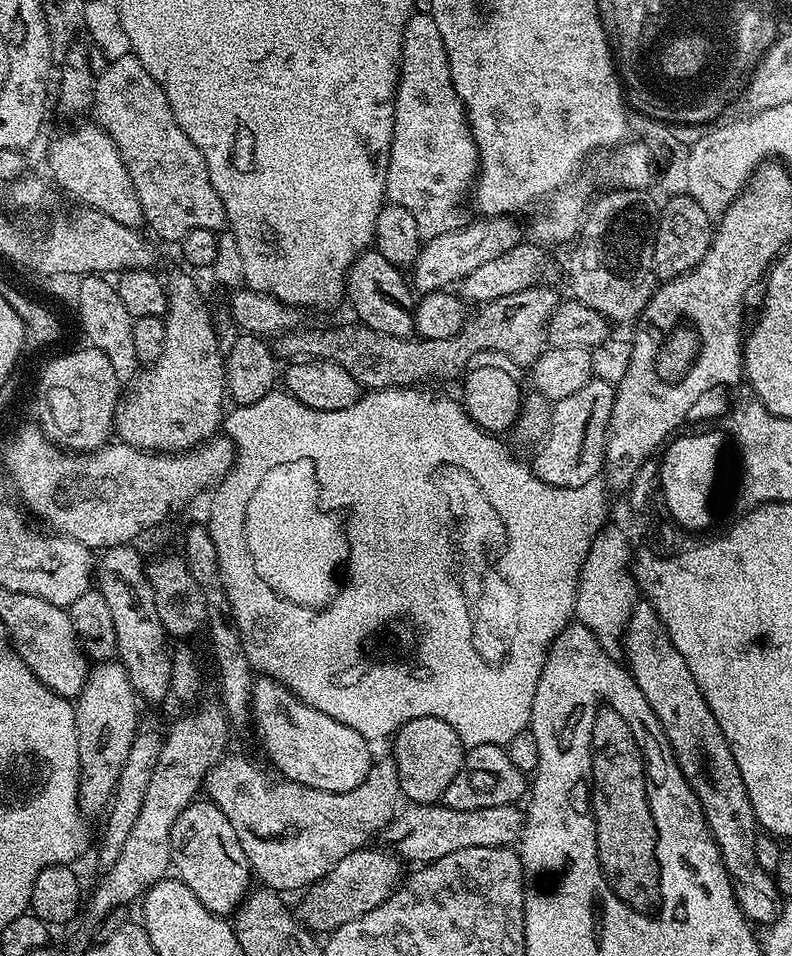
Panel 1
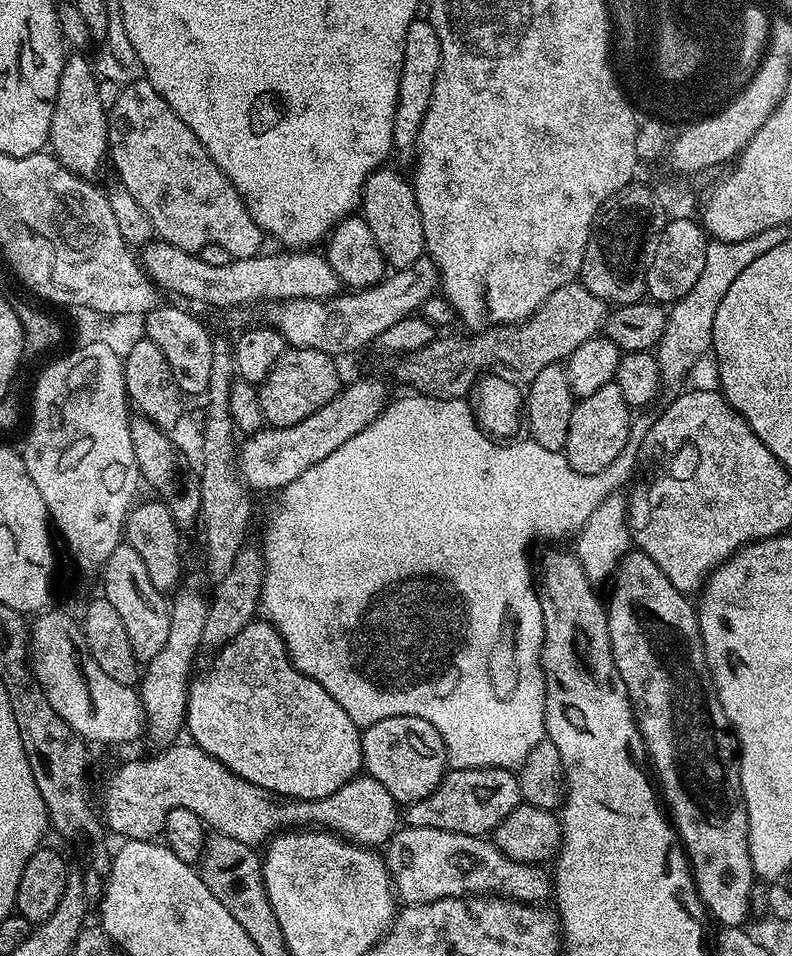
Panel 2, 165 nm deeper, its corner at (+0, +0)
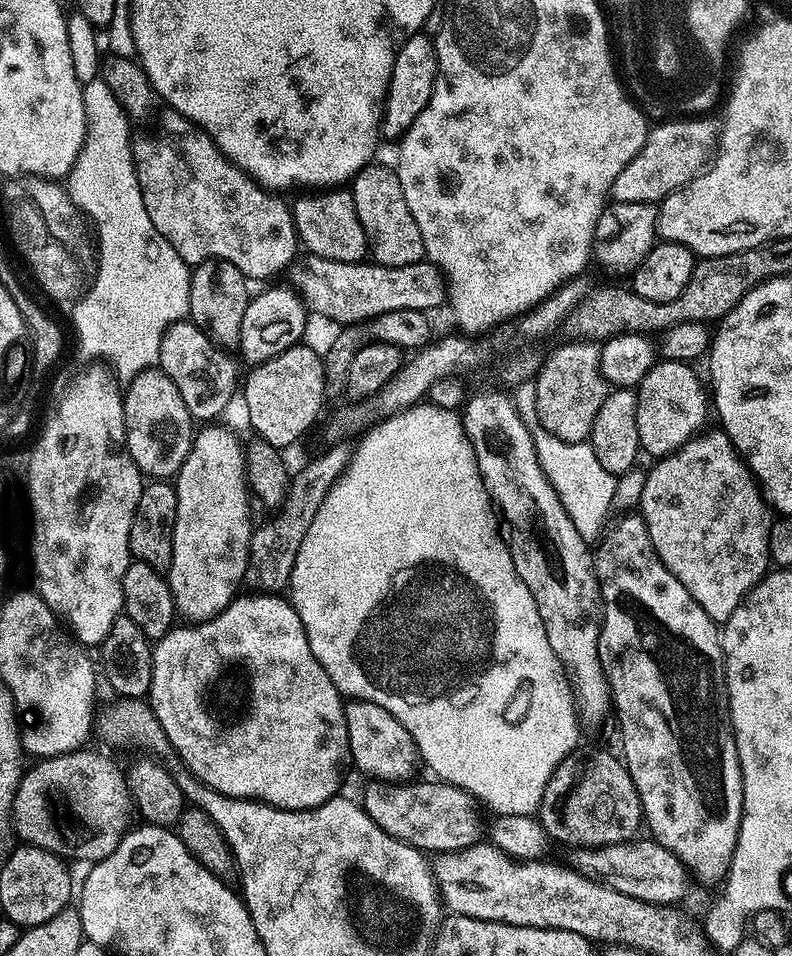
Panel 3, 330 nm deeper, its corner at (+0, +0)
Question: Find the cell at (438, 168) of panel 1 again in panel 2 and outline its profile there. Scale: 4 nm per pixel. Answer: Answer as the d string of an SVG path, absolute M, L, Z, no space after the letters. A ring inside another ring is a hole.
M417 18L406 30L404 39L404 61L392 127L392 143L397 153L399 151L411 153L415 149L424 115L432 101L432 91L436 85L438 73L440 73L440 39L432 23L427 19Z

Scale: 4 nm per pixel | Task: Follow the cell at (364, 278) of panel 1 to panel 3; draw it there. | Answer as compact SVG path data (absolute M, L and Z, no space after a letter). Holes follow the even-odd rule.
M320 190L315 194L304 194L297 204L291 205L292 219L296 222L296 234L301 245L304 244L309 253L330 262L361 263L369 255L366 230L362 230L362 222L358 222L358 210L354 210L354 198L348 190Z

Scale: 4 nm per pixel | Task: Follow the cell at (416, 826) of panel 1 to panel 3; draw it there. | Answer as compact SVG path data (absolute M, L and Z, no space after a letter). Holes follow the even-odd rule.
M651 838L633 839L631 842L608 844L600 847L569 847L567 867L591 880L599 880L608 888L618 890L630 898L638 898L651 904L680 902L684 887L690 884L690 876L683 862L670 850L666 850Z

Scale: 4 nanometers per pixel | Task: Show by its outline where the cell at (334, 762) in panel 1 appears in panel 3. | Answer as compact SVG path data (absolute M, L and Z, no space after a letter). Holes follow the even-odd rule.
M280 594L237 595L231 604L210 620L193 623L188 628L173 627L162 639L155 641L152 650L152 690L150 703L152 713L158 718L166 738L172 744L173 753L197 776L207 788L221 792L223 796L235 796L237 800L255 800L261 804L270 804L274 808L288 808L292 812L302 812L316 808L332 799L341 791L344 771L350 768L350 738L346 730L345 701L340 692L330 682L330 674L322 670L318 658L310 650L306 630L292 609L291 603Z

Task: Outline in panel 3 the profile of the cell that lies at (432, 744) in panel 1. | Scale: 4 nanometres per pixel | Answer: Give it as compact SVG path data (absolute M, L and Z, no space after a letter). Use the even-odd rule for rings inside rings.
M352 700L345 703L344 713L346 714L346 730L350 738L350 754L352 755L351 763L354 768L360 772L365 772L365 777L374 780L386 780L389 782L408 782L413 779L418 765L418 753L416 744L412 740L411 734L390 714L390 710L382 710L382 706L374 706L374 702L365 700Z

